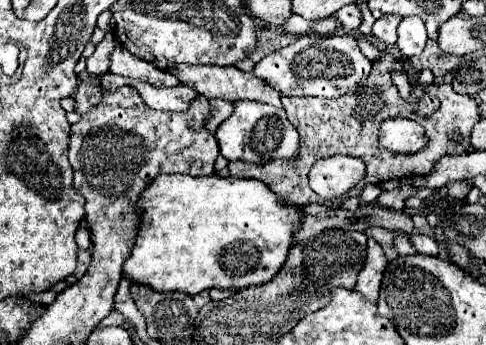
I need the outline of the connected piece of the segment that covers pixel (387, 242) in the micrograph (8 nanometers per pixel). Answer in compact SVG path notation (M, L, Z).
M372 227L372 229L366 231L366 235L368 237L374 237L382 245L382 249L384 249L384 253L386 253L386 257L390 261L394 261L398 257L398 251L394 247L394 233L392 231L388 231L384 227Z

